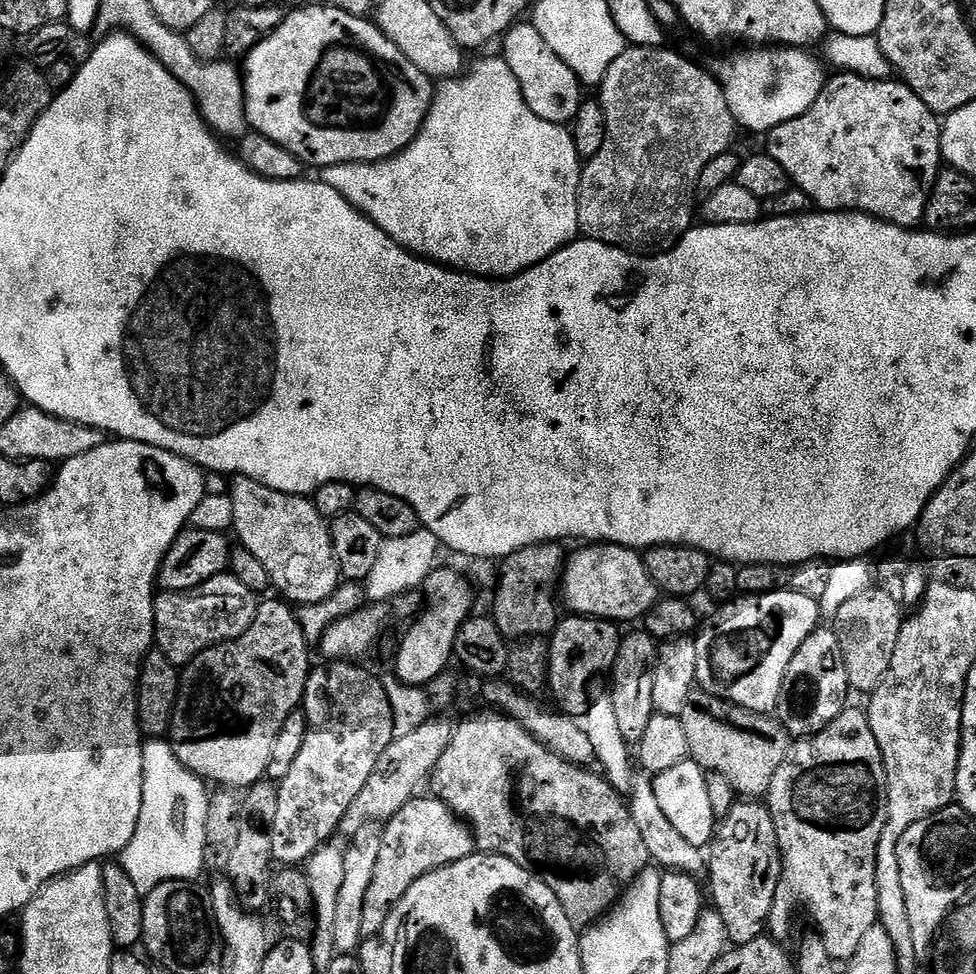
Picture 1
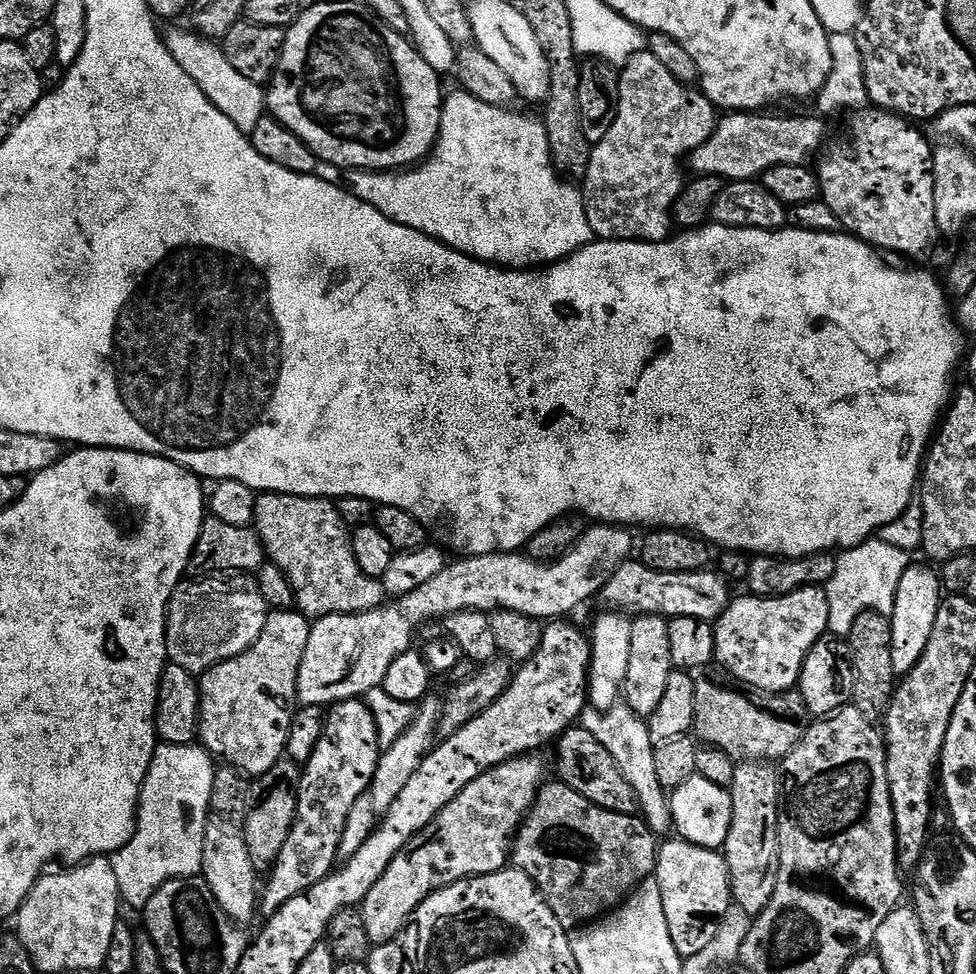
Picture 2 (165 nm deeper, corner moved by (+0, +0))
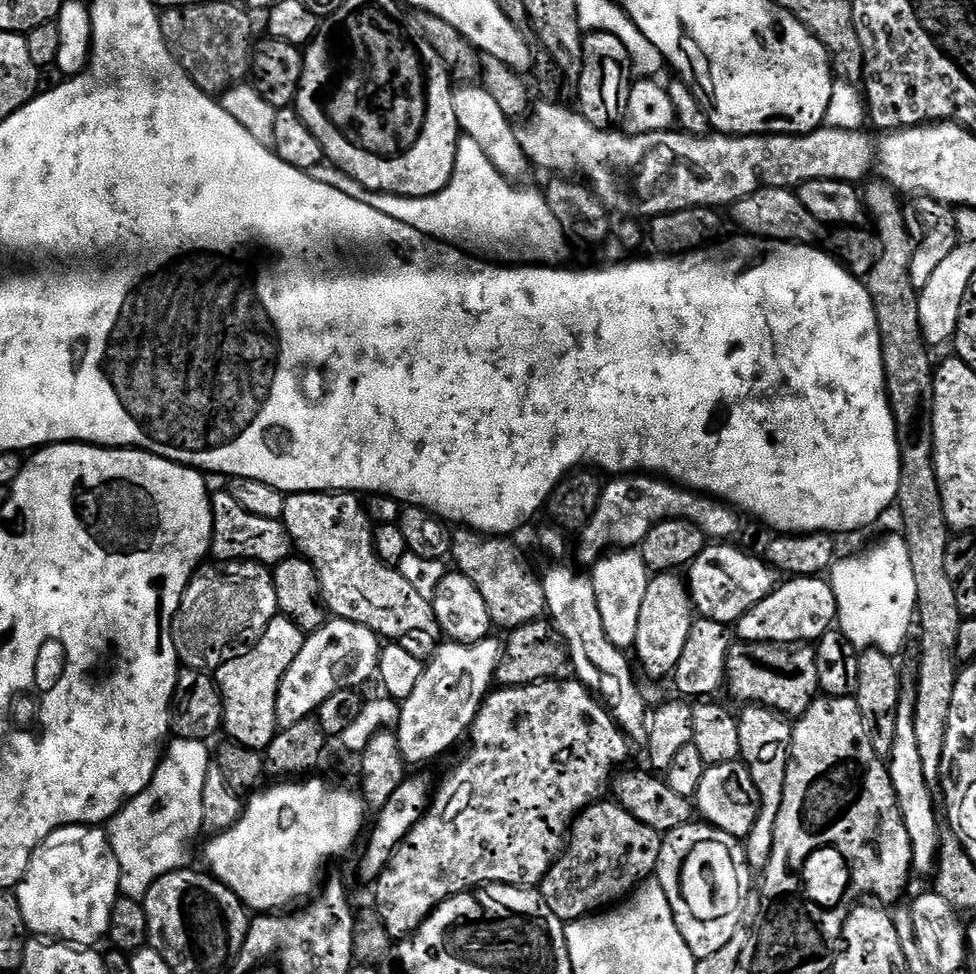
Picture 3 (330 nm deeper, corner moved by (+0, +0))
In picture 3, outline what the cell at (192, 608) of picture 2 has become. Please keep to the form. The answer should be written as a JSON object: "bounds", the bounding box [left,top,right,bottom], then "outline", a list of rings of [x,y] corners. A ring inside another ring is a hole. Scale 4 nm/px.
{"bounds":[172,560,278,670],"outline":[[[222,560],[208,562],[196,569],[196,575],[186,586],[182,602],[172,623],[172,637],[176,652],[184,668],[215,670],[230,658],[239,656],[262,638],[266,626],[278,615],[278,594],[274,586],[272,568],[257,560]]]}

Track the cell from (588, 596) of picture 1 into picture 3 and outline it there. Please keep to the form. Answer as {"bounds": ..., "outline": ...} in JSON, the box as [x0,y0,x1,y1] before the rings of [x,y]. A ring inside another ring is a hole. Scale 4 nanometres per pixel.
{"bounds":[686,542,778,626],"outline":[[[712,542],[704,547],[702,554],[686,569],[688,592],[693,605],[705,620],[735,626],[762,598],[769,596],[778,586],[777,569],[767,559],[754,556],[751,552],[732,542]]]}

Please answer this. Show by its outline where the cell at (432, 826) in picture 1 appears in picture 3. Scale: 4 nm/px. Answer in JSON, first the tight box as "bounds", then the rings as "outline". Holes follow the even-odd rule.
{"bounds":[374,678,633,942],"outline":[[[553,678],[551,680],[539,680],[533,684],[523,684],[513,688],[497,687],[489,692],[484,699],[484,704],[478,710],[470,729],[470,739],[467,741],[468,753],[456,764],[456,769],[445,778],[434,792],[434,799],[430,807],[420,821],[406,834],[406,838],[396,847],[392,853],[390,862],[384,873],[374,881],[376,888],[375,909],[382,918],[386,930],[392,935],[393,941],[399,942],[407,936],[415,934],[426,922],[429,914],[439,906],[442,901],[451,896],[457,896],[459,892],[466,892],[479,888],[485,884],[519,884],[521,888],[536,888],[546,878],[546,874],[552,869],[552,864],[560,857],[566,847],[566,837],[571,833],[572,823],[577,816],[588,807],[589,804],[599,801],[604,791],[610,788],[614,771],[619,764],[624,764],[631,754],[633,745],[630,743],[624,731],[616,724],[608,709],[600,703],[593,692],[581,684],[575,678]]]}

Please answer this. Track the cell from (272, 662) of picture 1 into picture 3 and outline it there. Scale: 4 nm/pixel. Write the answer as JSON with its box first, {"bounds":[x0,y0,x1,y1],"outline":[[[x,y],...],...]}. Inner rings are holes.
{"bounds":[214,614,305,750],"outline":[[[278,614],[270,626],[266,626],[260,640],[215,669],[214,675],[224,702],[223,731],[226,736],[228,732],[229,741],[257,750],[266,750],[270,742],[274,742],[280,728],[278,694],[282,678],[286,678],[286,670],[290,670],[290,662],[298,658],[305,635],[294,621]]]}

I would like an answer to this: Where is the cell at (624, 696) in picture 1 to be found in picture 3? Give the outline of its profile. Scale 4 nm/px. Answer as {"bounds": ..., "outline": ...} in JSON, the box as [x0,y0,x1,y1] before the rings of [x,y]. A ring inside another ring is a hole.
{"bounds":[634,572,694,677],"outline":[[[658,572],[649,579],[646,586],[646,594],[642,601],[642,611],[638,614],[638,638],[634,645],[634,656],[640,664],[649,672],[649,677],[671,677],[678,666],[678,658],[682,658],[682,649],[686,647],[686,638],[690,638],[692,621],[694,619],[694,605],[692,596],[688,592],[688,586],[683,575],[676,572]]]}

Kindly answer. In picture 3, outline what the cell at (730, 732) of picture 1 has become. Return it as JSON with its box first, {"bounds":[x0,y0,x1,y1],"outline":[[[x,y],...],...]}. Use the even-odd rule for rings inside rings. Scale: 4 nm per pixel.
{"bounds":[727,640,821,718],"outline":[[[757,640],[736,642],[728,654],[727,691],[732,691],[736,700],[744,700],[745,705],[760,704],[764,708],[772,708],[789,718],[798,718],[806,714],[809,706],[821,695],[818,682],[818,658],[812,646],[793,646],[791,644],[767,644]]]}

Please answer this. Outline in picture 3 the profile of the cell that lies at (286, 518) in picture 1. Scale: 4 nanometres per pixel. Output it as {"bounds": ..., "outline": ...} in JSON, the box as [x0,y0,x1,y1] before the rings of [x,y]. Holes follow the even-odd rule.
{"bounds":[284,492,440,642],"outline":[[[294,492],[284,497],[284,525],[292,538],[295,551],[309,560],[322,578],[324,605],[335,619],[358,622],[388,642],[400,642],[403,636],[415,632],[440,632],[439,622],[432,609],[432,601],[422,598],[406,578],[402,578],[399,567],[382,562],[376,552],[376,533],[372,519],[368,516],[365,501],[354,492]]]}

